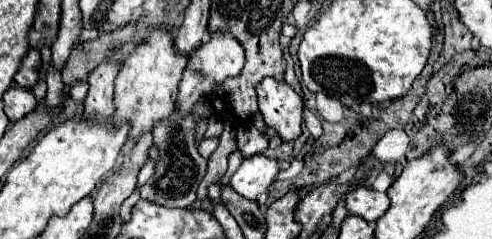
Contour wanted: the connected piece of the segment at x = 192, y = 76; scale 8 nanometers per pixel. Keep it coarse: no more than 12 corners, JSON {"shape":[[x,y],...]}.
{"shape":[[215,35],[189,59],[177,109],[185,119],[213,85],[237,77],[243,47]]}

